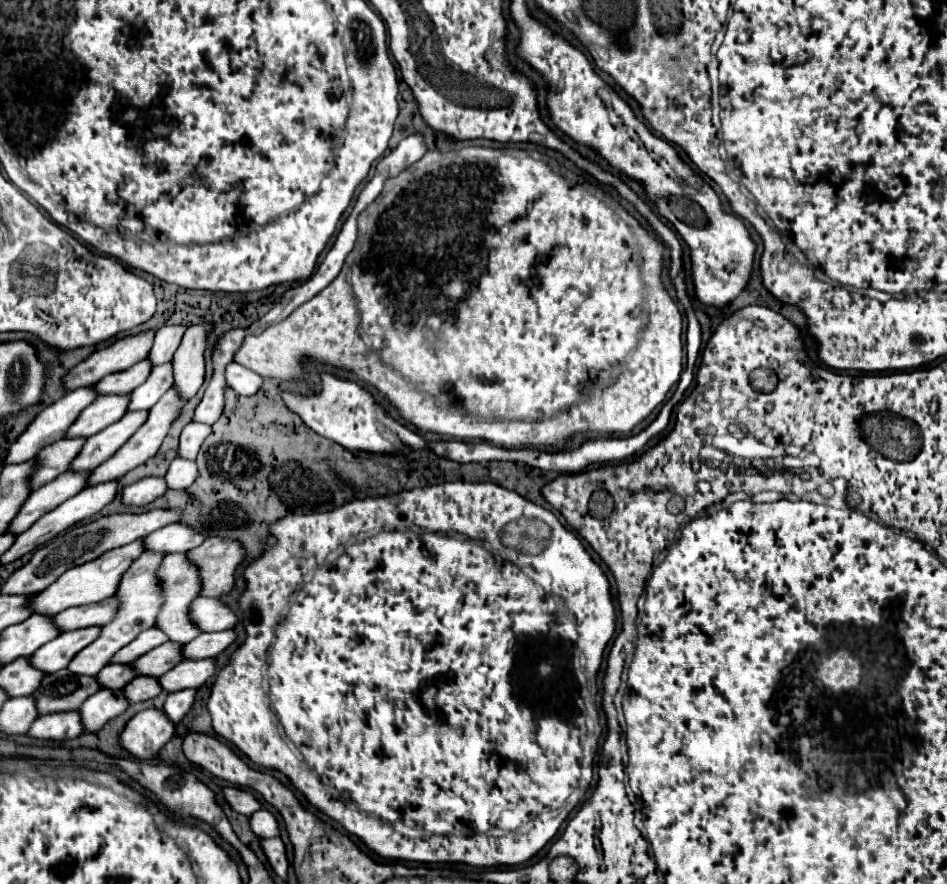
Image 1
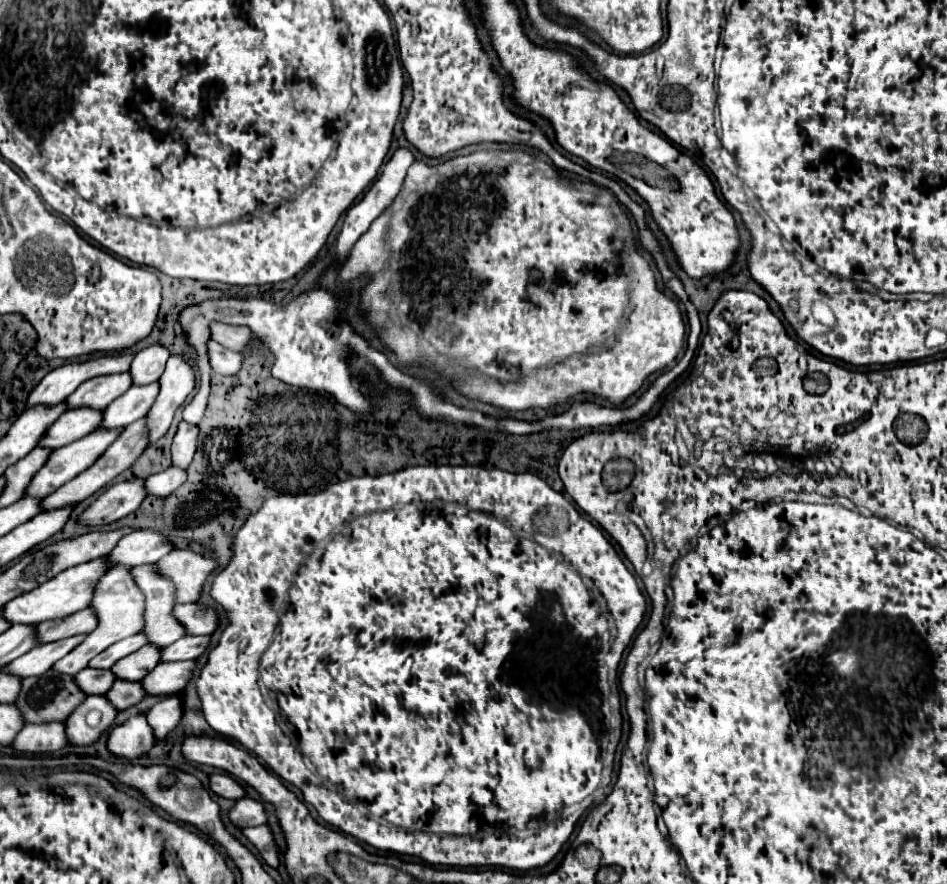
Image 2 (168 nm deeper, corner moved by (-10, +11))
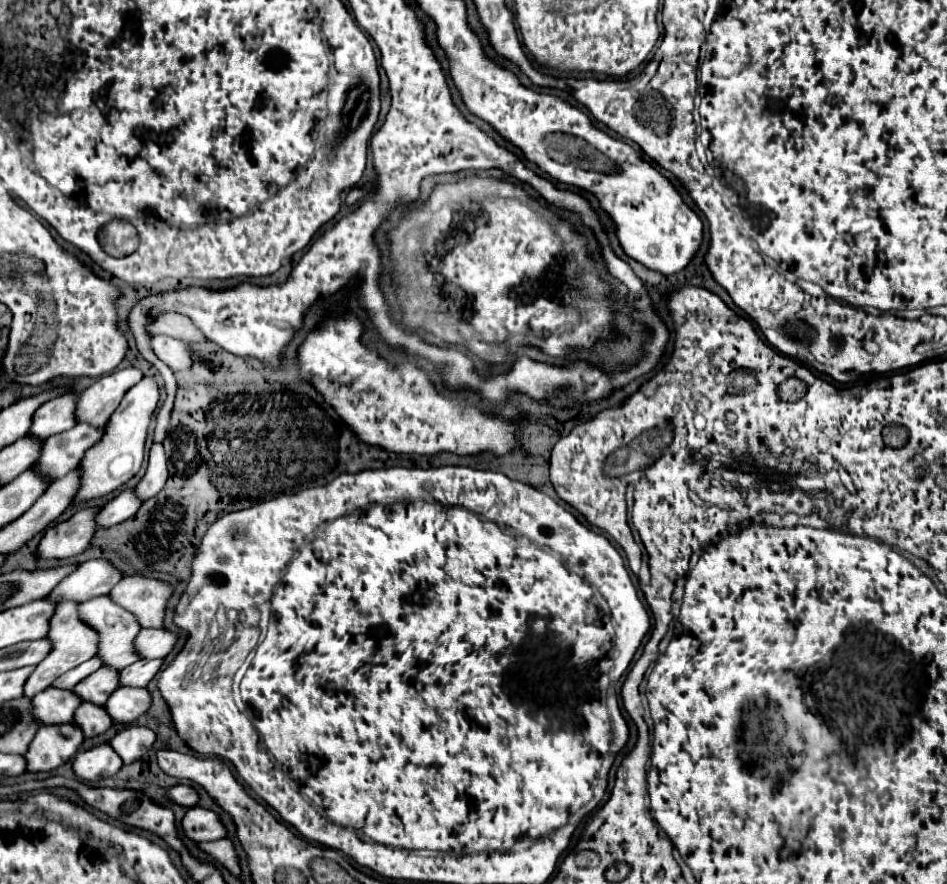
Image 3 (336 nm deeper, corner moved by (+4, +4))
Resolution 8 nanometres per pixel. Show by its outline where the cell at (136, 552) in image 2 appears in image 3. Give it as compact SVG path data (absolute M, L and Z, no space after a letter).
M102 558L86 560L70 576L66 576L54 588L54 592L50 592L48 598L58 604L66 602L66 600L86 602L90 598L108 594L110 588L114 588L114 584L118 584L120 578L122 576L118 576L118 570L110 568L110 564L106 564L106 560L102 560Z

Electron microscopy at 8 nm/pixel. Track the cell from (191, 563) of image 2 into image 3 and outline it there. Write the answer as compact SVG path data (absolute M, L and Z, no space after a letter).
M130 576L130 580L120 580L110 596L116 604L136 614L142 628L160 628L164 624L168 598L174 588L164 580L146 580L146 576Z

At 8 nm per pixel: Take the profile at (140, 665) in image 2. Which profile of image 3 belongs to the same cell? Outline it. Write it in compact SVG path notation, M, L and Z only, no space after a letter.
M100 668L94 674L90 674L86 680L82 680L74 692L82 700L94 702L94 704L106 704L110 698L110 692L118 688L118 672L110 672L110 668Z

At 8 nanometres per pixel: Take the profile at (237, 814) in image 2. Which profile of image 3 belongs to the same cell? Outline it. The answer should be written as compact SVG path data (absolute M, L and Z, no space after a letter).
M194 806L186 812L182 826L184 826L184 834L196 842L218 840L218 838L226 838L226 834L228 834L220 816L212 810L204 810L200 806Z

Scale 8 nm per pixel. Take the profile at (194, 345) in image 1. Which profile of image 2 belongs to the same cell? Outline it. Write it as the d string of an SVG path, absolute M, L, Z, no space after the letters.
M170 355L166 371L158 379L160 391L146 413L148 427L148 445L154 445L160 437L166 435L174 411L184 403L188 393L194 389L194 371L182 355Z

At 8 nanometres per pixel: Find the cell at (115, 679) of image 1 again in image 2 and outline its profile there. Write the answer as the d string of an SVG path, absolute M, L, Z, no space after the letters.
M82 669L74 675L74 683L84 695L104 695L112 687L114 677L108 669Z

